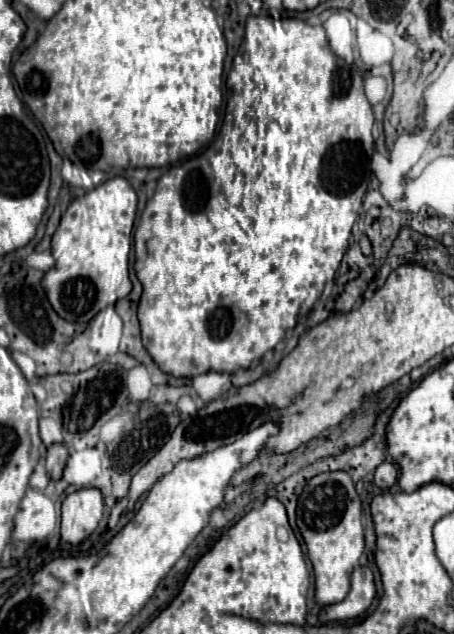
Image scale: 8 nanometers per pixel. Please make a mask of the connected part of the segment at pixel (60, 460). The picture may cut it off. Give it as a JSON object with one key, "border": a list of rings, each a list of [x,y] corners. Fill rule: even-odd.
{"border":[[[60,443],[48,447],[48,455],[46,455],[46,471],[50,475],[50,479],[58,481],[62,479],[62,469],[66,465],[66,459],[68,459],[68,449]]]}

